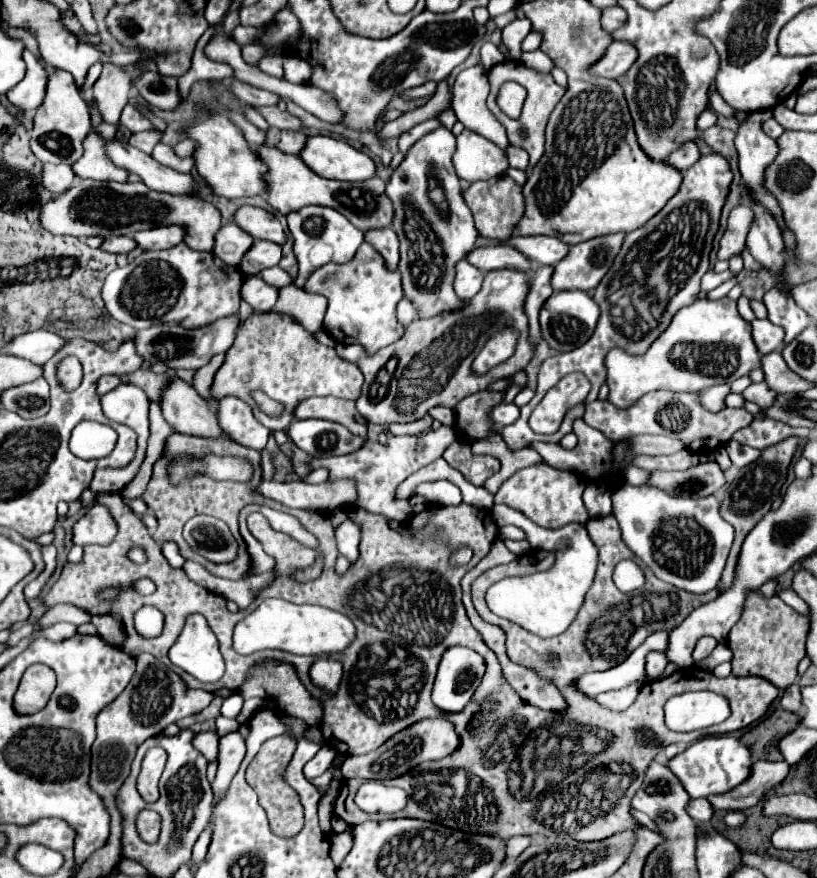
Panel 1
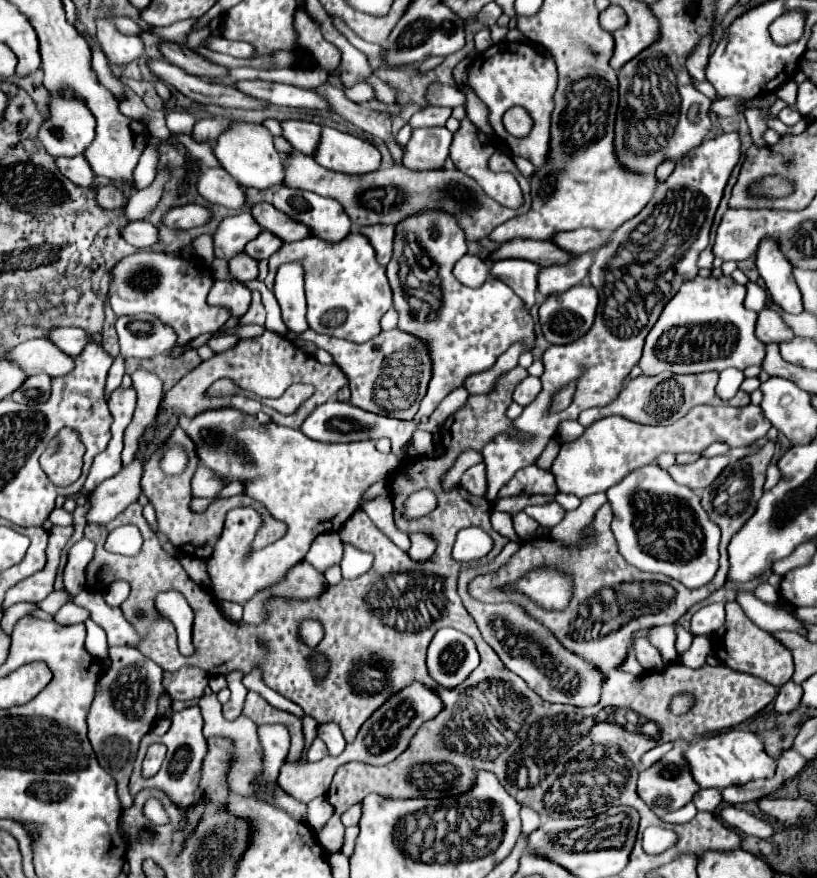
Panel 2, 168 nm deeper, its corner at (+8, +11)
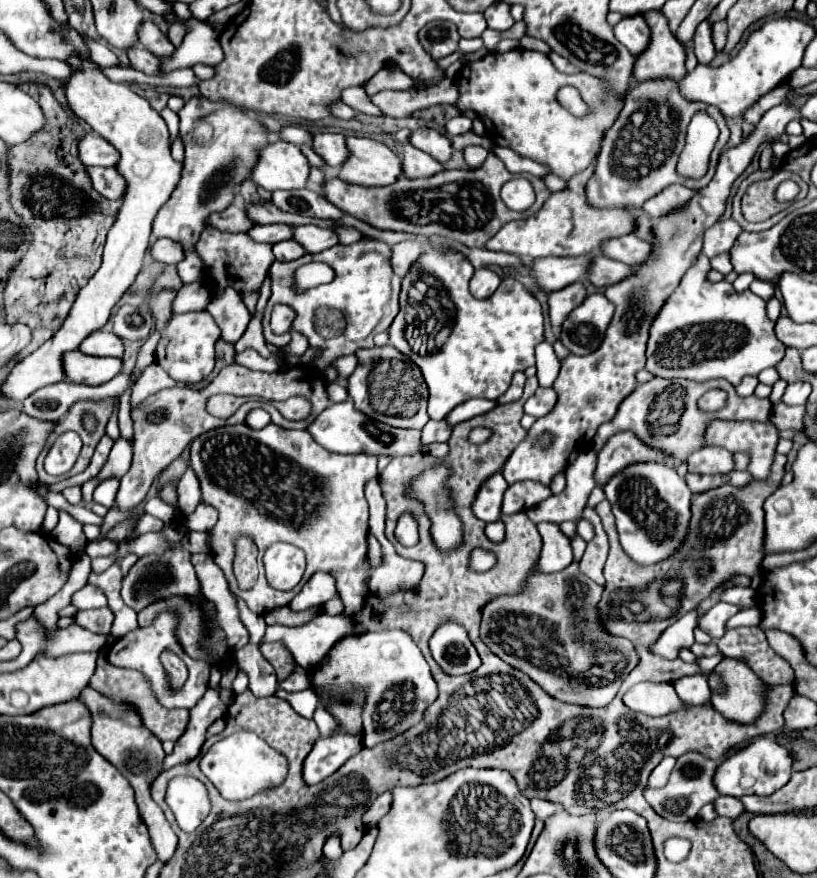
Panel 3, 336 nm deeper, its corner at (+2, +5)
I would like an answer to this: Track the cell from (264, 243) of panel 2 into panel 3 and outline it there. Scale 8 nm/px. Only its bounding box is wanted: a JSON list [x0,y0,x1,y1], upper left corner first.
[273,241,305,261]

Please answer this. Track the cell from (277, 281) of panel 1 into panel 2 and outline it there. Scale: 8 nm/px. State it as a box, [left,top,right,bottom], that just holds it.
[229,253,259,281]

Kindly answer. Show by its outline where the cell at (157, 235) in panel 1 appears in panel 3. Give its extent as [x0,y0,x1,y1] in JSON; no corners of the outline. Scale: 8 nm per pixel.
[209,205,255,233]

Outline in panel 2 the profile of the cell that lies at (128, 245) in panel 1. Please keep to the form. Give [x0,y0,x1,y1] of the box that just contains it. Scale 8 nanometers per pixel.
[121,221,157,249]

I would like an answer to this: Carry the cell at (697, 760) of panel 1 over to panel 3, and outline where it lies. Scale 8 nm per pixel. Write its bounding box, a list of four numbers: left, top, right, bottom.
[715,737,793,797]

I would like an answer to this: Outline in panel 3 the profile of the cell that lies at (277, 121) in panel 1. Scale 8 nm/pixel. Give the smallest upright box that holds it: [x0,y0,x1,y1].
[127,45,159,73]

